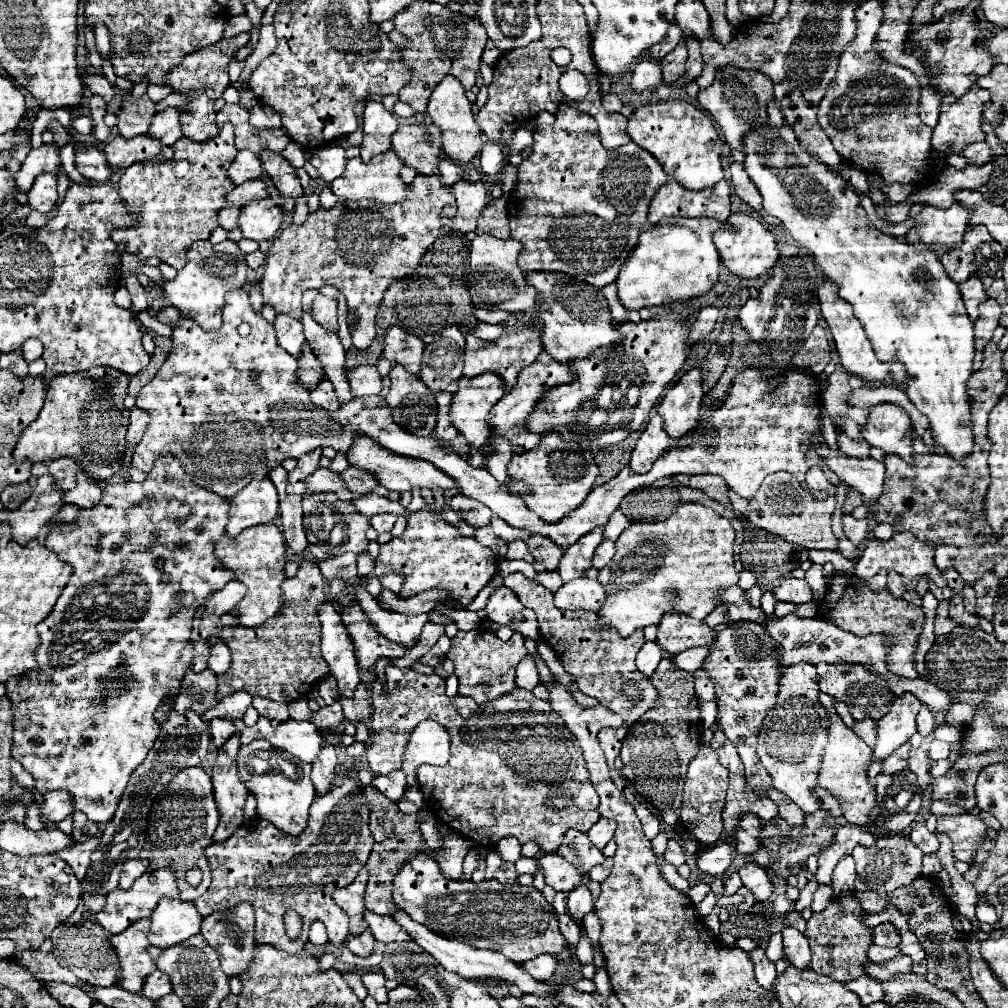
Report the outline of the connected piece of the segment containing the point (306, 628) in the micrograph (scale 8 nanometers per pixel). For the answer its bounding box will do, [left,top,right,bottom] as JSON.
[217,561,329,703]

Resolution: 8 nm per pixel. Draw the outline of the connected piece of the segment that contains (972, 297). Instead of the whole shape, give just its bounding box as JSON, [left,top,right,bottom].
[959,277,987,321]

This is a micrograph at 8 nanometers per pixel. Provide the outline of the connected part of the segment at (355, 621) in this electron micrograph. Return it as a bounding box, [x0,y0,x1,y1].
[341,601,407,669]

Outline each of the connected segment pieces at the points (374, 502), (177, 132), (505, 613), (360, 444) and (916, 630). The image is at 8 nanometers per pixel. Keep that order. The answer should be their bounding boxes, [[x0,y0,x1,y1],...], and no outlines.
[[353,493,409,517],[147,107,183,159],[485,585,541,641],[345,435,455,493],[819,573,923,679]]

